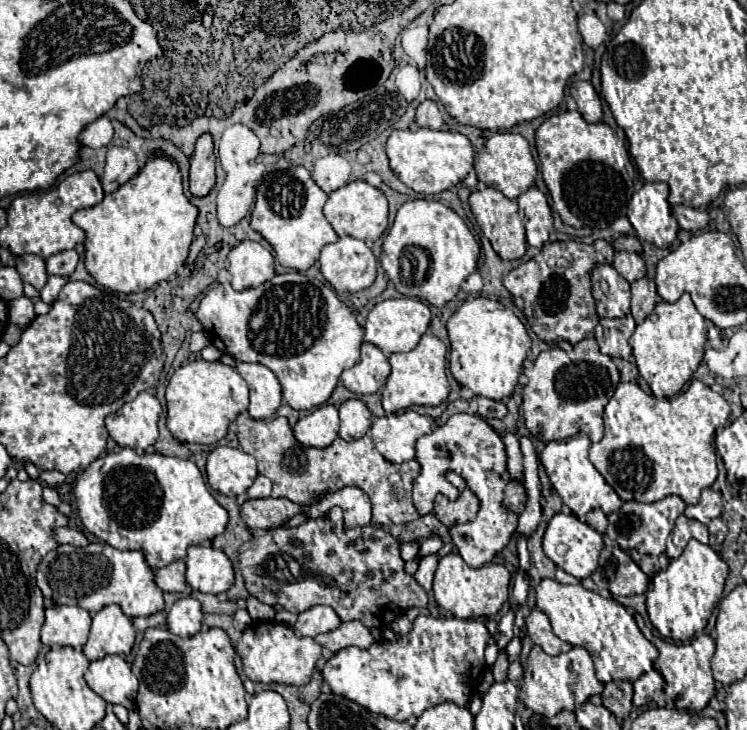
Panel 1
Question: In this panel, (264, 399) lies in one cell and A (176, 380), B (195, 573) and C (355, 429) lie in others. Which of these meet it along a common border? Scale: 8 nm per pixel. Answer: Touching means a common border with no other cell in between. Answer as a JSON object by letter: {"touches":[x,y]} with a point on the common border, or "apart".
{"A":{"touches":[247,387]},"B":"apart","C":"apart"}

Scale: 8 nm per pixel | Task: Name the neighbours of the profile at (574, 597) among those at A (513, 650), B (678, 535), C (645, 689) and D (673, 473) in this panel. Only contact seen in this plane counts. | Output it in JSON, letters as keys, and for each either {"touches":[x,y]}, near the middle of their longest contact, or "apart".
{"A":"apart","B":"apart","C":{"touches":[642,674]},"D":"apart"}

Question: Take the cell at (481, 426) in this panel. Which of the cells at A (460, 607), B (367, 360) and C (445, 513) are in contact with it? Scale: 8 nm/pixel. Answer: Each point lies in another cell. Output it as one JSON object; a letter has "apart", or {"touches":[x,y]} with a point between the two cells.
{"A":{"touches":[469,564]},"B":"apart","C":{"touches":[478,504]}}

